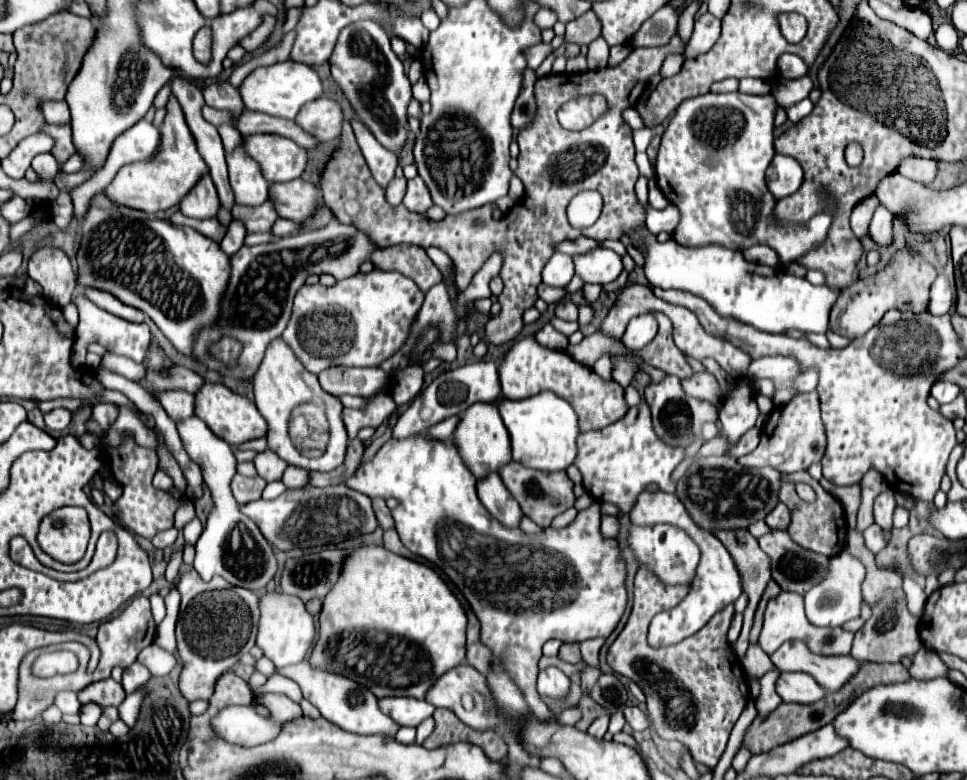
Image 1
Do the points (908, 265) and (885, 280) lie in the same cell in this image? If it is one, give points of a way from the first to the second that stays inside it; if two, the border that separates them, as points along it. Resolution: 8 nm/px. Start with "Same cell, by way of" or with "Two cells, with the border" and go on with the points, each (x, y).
Same cell, by way of (896, 270)

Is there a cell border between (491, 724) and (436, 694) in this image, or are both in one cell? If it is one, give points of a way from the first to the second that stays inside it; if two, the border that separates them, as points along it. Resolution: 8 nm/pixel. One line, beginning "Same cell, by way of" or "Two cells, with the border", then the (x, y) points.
Same cell, by way of (490, 724), (460, 711)

